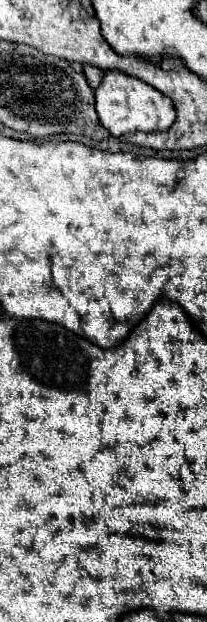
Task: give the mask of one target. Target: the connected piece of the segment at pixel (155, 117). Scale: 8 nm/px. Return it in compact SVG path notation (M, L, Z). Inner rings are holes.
M106 71L102 83L98 85L98 89L94 89L94 99L96 99L96 111L98 111L98 119L100 123L114 135L126 135L126 133L136 133L136 131L166 131L174 119L174 105L172 101L162 95L158 89L146 85L144 81L138 81L126 73L118 73L118 71Z

